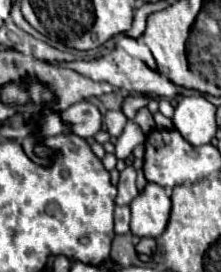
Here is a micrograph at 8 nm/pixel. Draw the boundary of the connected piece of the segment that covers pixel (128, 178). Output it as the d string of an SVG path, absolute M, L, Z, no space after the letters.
M125 167L125 169L121 171L117 189L119 189L117 199L115 199L117 205L129 205L129 203L135 199L135 195L137 195L139 191L137 191L137 187L135 187L135 169L133 169L133 167Z

